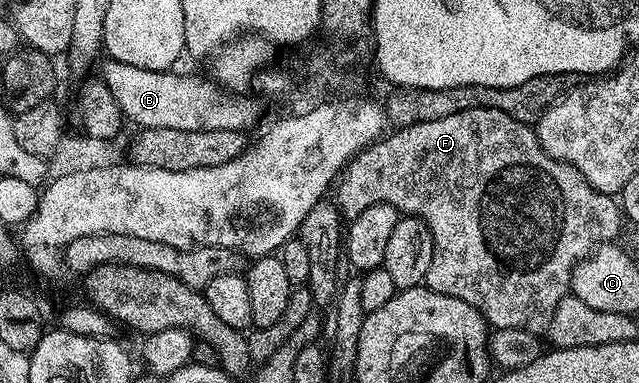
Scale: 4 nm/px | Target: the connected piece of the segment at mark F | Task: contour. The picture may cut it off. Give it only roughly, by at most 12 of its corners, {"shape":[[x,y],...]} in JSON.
{"shape":[[499,108],[335,179],[433,238],[429,289],[544,335],[623,211]]}

